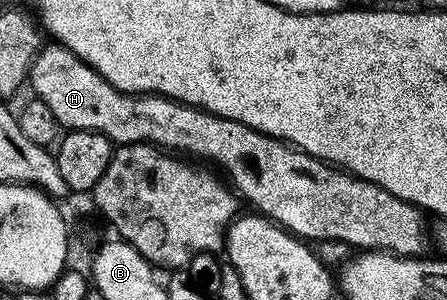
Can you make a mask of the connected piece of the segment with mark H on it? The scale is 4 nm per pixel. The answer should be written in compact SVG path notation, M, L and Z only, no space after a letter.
M44 45L31 65L29 90L30 86L64 131L101 132L113 144L124 146L146 142L164 152L210 164L225 175L234 193L251 205L248 207L304 240L344 241L351 248L360 246L363 252L386 252L401 258L428 253L429 226L424 211L413 203L237 120L174 102L162 94L123 94L69 48Z

